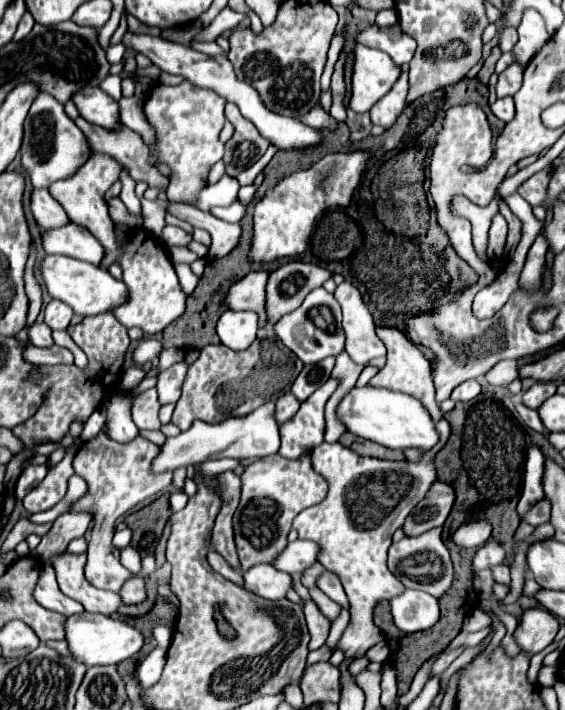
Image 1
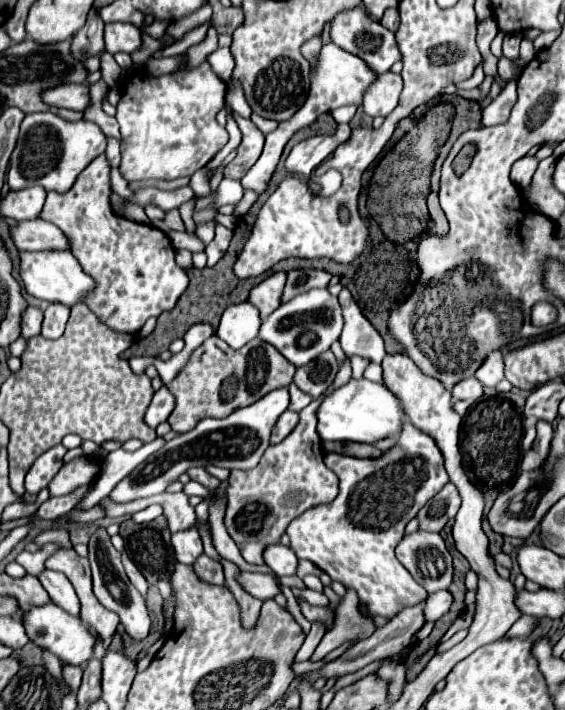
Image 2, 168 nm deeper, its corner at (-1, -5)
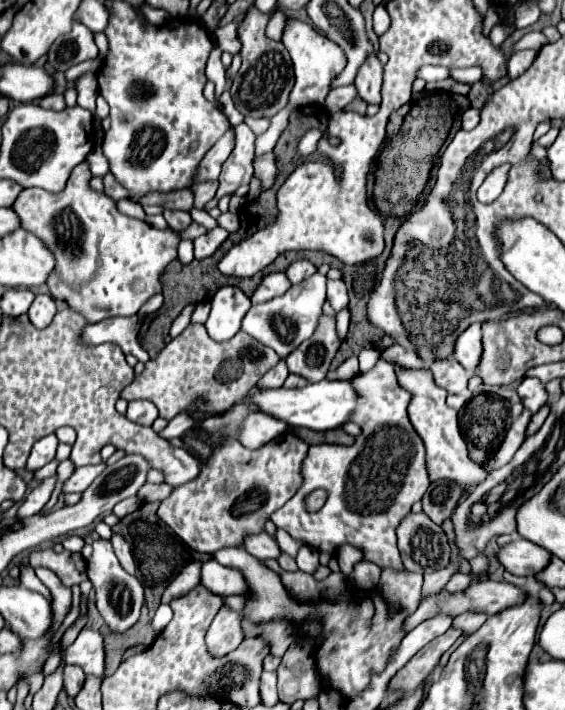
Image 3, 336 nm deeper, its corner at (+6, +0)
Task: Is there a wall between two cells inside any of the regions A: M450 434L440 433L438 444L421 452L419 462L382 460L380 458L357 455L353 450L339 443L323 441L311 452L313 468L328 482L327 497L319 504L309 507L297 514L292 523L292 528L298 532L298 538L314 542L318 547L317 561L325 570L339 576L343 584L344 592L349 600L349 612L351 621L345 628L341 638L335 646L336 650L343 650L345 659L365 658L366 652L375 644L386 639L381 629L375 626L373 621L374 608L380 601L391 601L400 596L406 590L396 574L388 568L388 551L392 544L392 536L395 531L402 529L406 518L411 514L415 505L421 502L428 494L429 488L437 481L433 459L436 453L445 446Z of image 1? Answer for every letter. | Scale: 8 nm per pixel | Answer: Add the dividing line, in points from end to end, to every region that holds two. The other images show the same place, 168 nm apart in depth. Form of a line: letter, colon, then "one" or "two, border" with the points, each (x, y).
A: one

